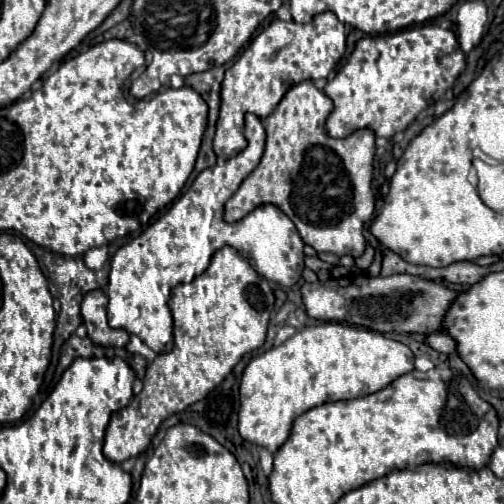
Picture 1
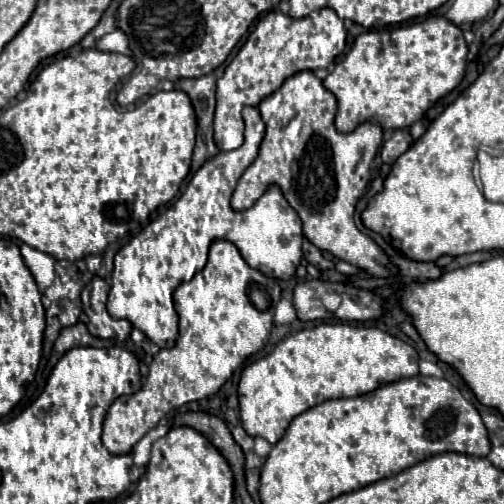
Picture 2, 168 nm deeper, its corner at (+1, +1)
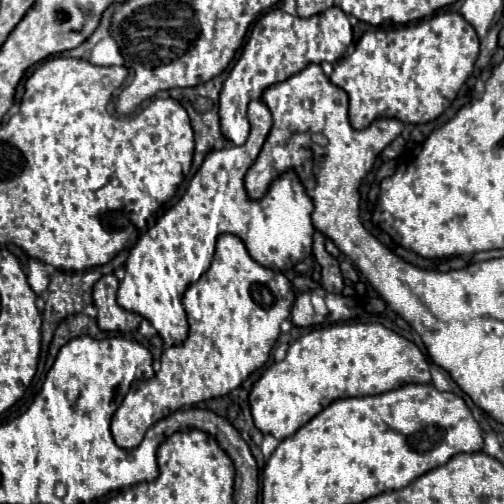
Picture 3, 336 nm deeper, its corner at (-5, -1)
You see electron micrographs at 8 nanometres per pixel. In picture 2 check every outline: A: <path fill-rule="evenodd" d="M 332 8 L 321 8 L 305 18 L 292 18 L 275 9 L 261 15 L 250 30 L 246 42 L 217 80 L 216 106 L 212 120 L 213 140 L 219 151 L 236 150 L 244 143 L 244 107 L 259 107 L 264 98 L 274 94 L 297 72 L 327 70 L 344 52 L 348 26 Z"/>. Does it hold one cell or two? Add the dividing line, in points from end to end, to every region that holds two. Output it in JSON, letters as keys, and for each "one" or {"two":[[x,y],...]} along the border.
{"A":"one"}

